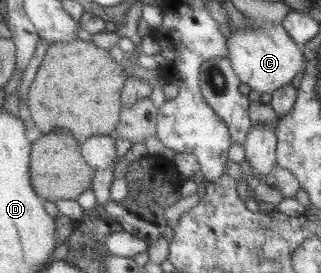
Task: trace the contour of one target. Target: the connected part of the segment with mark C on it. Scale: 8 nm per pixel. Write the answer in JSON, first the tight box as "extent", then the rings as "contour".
{"extent":[226,17,303,93],"contour":[[[244,17],[241,26],[226,39],[228,60],[236,73],[241,87],[261,93],[276,91],[290,83],[294,75],[303,68],[303,54],[300,46],[294,43],[280,23],[256,24]]]}

